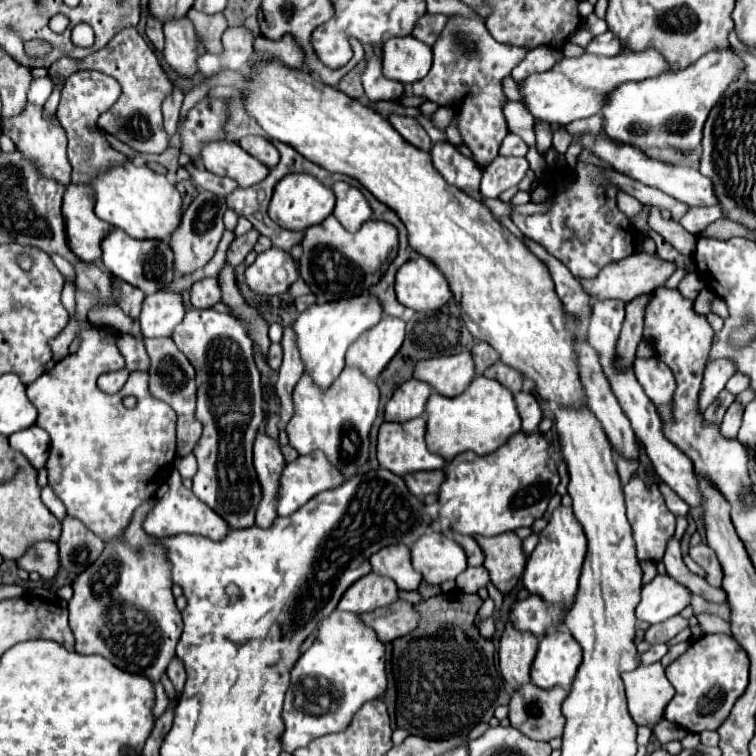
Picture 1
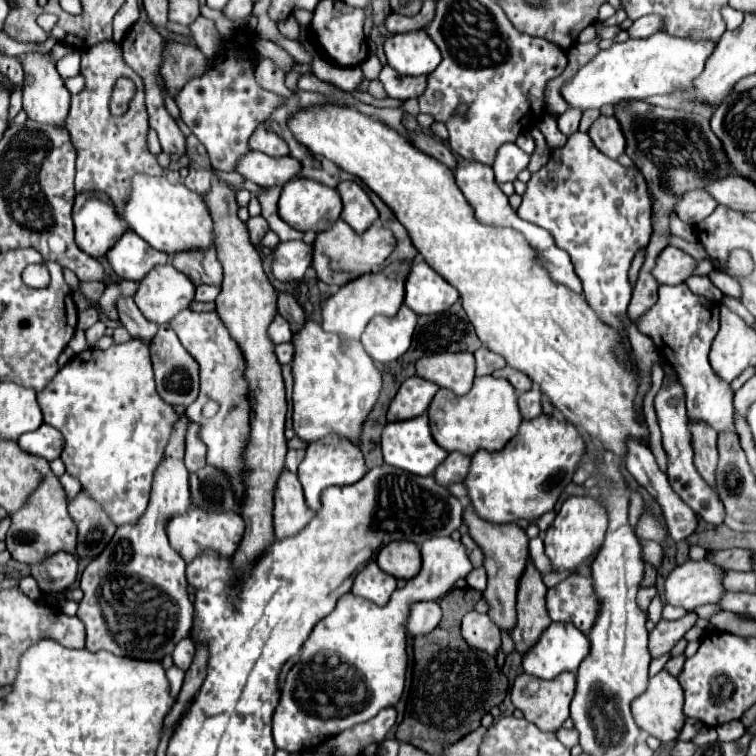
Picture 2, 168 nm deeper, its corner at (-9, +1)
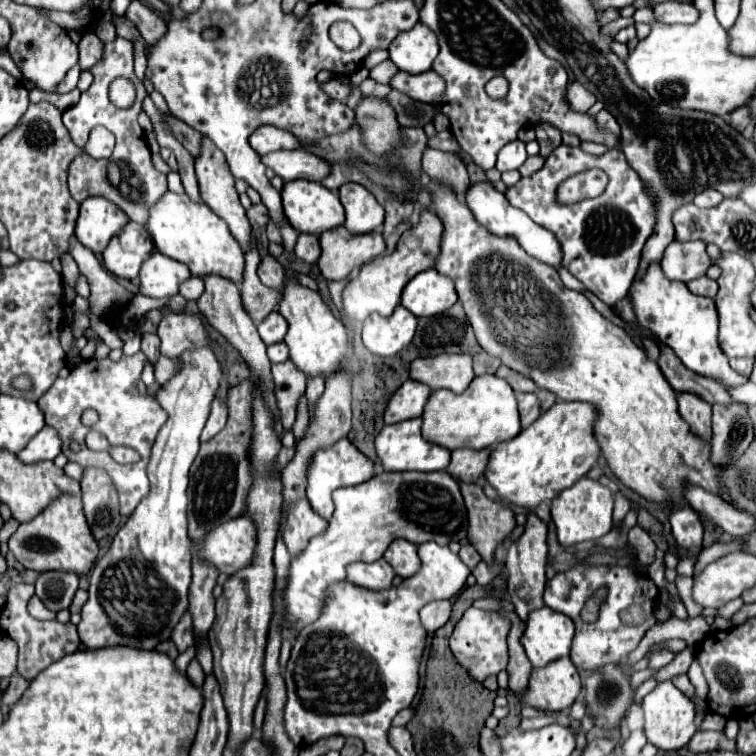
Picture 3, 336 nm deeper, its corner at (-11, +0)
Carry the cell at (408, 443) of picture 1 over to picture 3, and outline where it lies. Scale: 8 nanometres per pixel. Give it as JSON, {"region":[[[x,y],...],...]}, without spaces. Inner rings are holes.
{"region":[[[412,418],[404,420],[392,426],[384,426],[380,434],[376,436],[376,454],[384,466],[384,470],[392,472],[402,472],[402,470],[418,470],[418,472],[436,472],[436,470],[446,470],[450,462],[450,452],[438,444],[432,444],[422,438],[420,432],[422,418]]]}

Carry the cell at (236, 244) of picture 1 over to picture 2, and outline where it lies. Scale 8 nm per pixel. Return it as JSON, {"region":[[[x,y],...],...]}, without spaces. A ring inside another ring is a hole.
{"region":[[[260,215],[258,217],[250,217],[248,219],[248,231],[250,231],[250,241],[252,241],[252,245],[260,245],[260,241],[262,241],[262,237],[266,235],[266,231],[268,231],[268,223],[266,223],[266,219],[262,219]]]}

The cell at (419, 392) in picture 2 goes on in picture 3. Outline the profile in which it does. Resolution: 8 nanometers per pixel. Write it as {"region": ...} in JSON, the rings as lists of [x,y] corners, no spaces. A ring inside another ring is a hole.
{"region":[[[406,380],[390,398],[386,406],[384,420],[386,424],[404,422],[410,418],[418,418],[424,412],[424,404],[430,398],[430,386],[418,382],[418,380]]]}

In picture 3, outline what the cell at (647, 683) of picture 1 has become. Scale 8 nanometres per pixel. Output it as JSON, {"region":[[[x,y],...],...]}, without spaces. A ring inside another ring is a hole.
{"region":[[[670,680],[660,682],[648,696],[644,696],[640,706],[642,706],[642,712],[644,712],[644,732],[646,732],[646,738],[656,748],[660,748],[660,750],[680,750],[694,736],[694,732],[696,732],[694,704]]]}

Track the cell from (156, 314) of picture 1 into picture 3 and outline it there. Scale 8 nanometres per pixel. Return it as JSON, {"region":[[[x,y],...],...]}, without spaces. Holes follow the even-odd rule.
{"region":[[[154,252],[140,268],[140,290],[138,294],[156,300],[166,300],[180,294],[180,282],[190,278],[188,266],[172,260],[160,252]]]}

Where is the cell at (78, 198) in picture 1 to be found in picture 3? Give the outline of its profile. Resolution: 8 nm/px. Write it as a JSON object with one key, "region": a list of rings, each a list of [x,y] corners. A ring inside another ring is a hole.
{"region":[[[86,198],[80,204],[76,238],[94,254],[102,254],[108,242],[128,224],[128,216],[106,198]]]}

